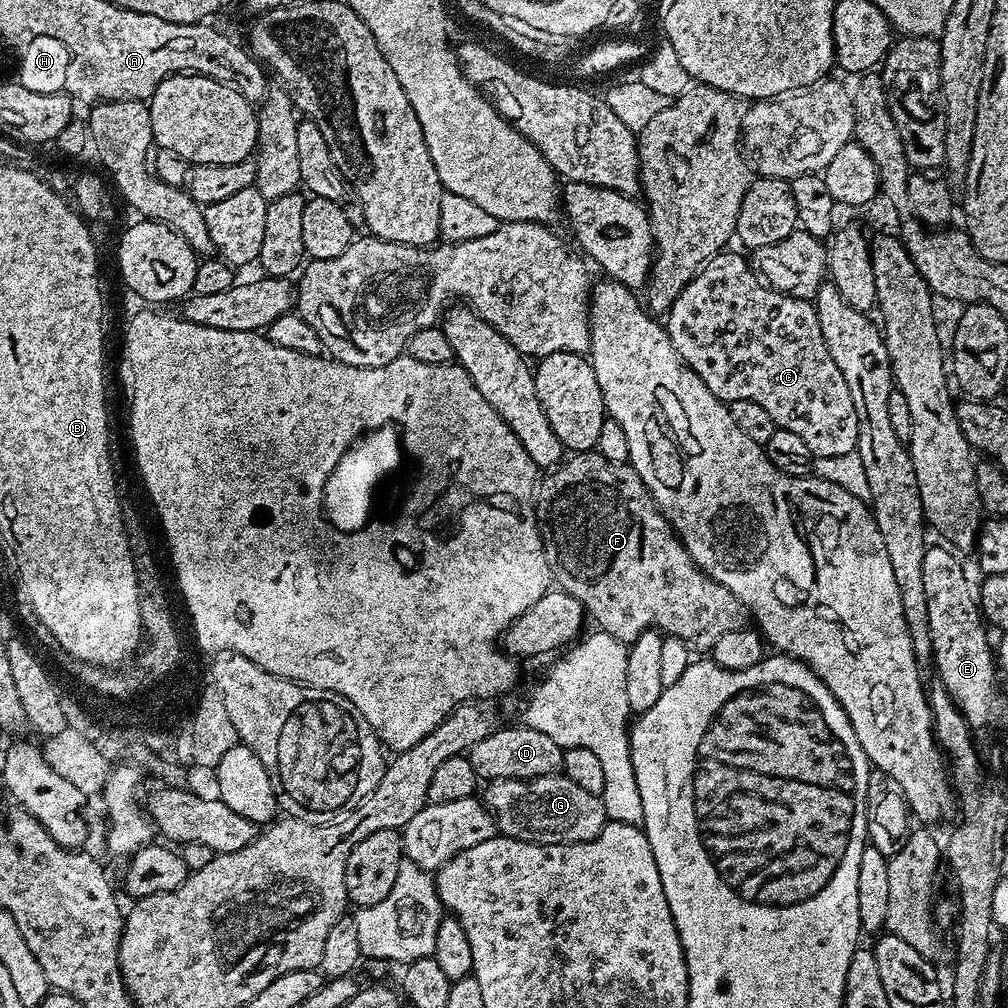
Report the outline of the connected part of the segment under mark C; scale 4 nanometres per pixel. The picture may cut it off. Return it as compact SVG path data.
M725 250L705 260L704 267L697 271L668 307L666 327L681 361L702 378L706 390L719 400L758 402L758 406L774 418L777 428L798 434L813 457L857 451L860 427L854 398L850 394L850 386L846 386L846 378L842 378L842 370L838 370L834 358L830 358L830 350L826 350L815 307L794 294L768 287L745 257L743 260L732 250Z

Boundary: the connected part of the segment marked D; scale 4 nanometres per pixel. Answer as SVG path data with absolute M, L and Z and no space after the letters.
M501 726L491 732L482 742L469 748L466 755L474 766L477 777L481 781L494 780L533 780L543 776L555 776L563 769L565 749L550 738L550 734L542 734L542 730L534 730L527 726L507 728Z

